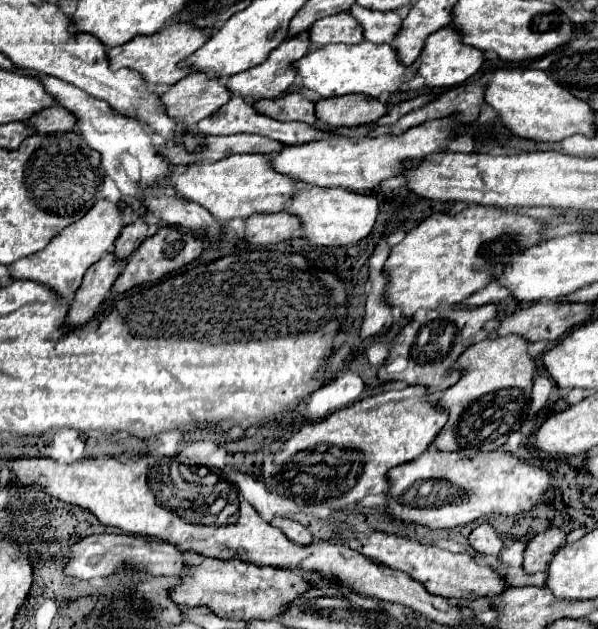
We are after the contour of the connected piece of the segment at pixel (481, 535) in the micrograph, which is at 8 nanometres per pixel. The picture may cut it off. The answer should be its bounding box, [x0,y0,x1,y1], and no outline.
[469,523,503,557]

